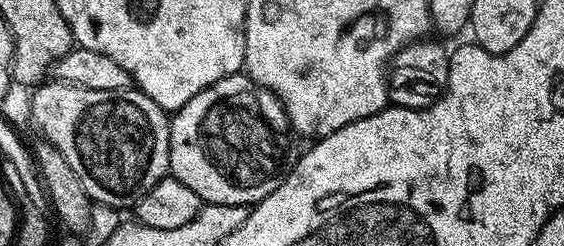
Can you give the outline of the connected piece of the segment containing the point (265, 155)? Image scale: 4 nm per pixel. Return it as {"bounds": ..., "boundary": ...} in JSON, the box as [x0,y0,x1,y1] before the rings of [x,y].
{"bounds":[169,72,292,208],"boundary":[[[239,72],[212,84],[204,92],[192,96],[188,104],[173,111],[170,118],[169,173],[180,180],[180,184],[192,188],[203,203],[250,208],[282,183],[284,171],[291,161],[290,138],[292,127],[282,101],[267,86],[256,84],[249,74]]]}

